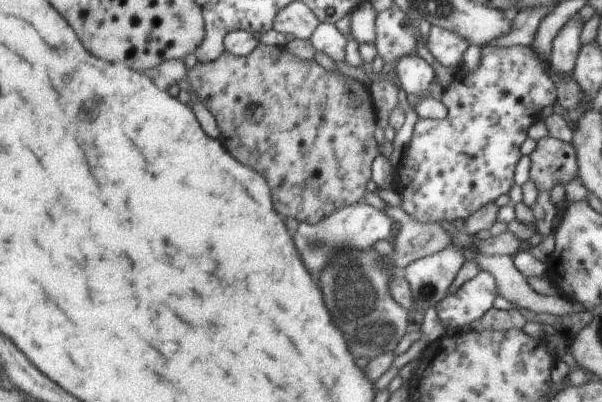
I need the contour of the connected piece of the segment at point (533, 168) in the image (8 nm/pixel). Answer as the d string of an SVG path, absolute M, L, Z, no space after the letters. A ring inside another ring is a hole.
M540 138L529 158L529 180L538 192L549 192L555 184L565 188L577 175L573 146L556 138Z

